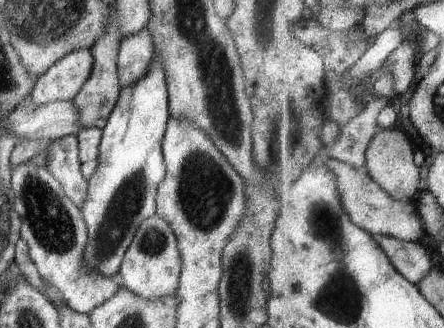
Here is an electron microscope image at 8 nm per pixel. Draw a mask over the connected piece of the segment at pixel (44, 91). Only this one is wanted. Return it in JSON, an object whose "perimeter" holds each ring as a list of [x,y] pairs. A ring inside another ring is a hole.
{"perimeter":[[[90,50],[71,52],[39,76],[31,101],[35,105],[72,102],[91,77],[93,66],[94,59]]]}

